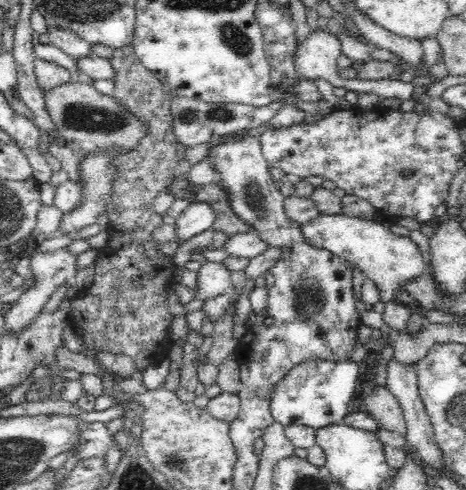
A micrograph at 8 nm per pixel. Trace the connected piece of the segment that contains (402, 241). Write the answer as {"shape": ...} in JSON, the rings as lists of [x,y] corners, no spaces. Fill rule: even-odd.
{"shape":[[[342,213],[319,214],[313,221],[302,225],[302,234],[309,245],[324,248],[335,256],[351,262],[363,272],[363,275],[377,286],[380,301],[385,304],[395,301],[395,292],[401,289],[401,285],[419,278],[426,271],[425,261],[417,243],[414,243],[409,236],[393,234],[388,227],[374,219],[366,220]]]}

